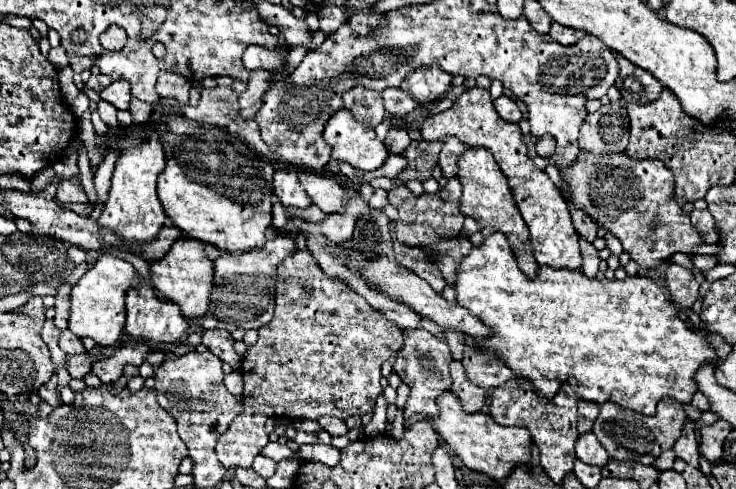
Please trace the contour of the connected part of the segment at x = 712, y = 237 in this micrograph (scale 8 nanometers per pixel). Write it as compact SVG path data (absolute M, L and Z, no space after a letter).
M694 209L690 214L690 219L695 229L701 234L704 243L716 244L719 241L715 221L707 209Z

